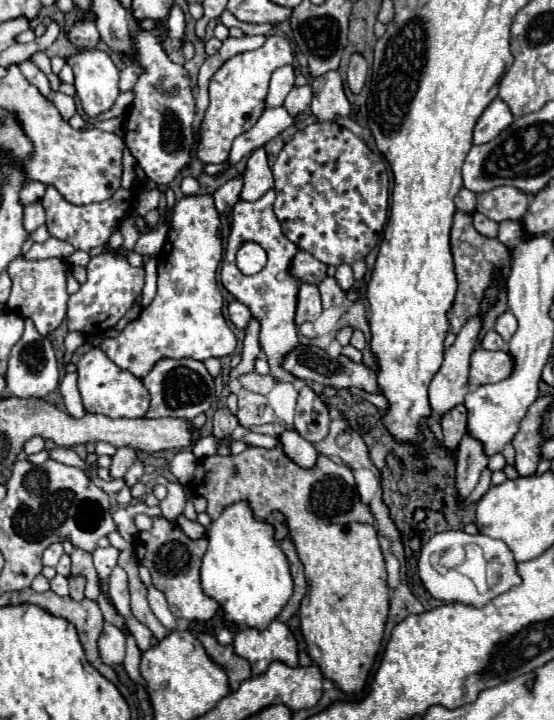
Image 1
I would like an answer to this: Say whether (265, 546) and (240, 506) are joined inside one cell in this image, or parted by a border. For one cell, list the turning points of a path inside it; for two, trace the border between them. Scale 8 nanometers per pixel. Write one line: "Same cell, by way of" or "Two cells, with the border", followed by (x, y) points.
Same cell, by way of (248, 528)

